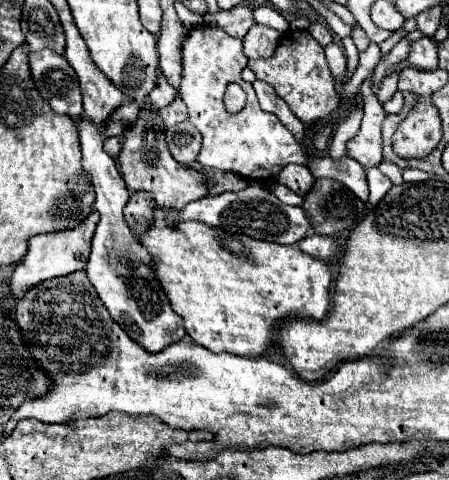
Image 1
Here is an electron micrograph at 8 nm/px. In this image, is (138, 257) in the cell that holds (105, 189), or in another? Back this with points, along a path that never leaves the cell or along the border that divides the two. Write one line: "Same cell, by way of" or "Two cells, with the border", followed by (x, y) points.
Same cell, by way of (117, 209), (134, 257)

